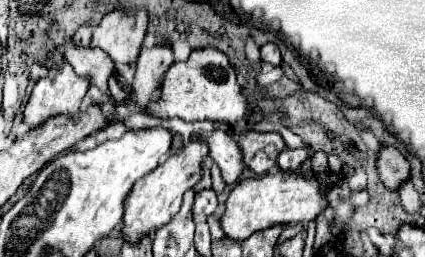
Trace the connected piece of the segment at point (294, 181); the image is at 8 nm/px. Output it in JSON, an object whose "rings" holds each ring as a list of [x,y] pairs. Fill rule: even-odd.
{"rings":[[[279,170],[275,176],[265,176],[263,180],[261,178],[255,178],[255,180],[243,180],[241,184],[235,186],[235,190],[231,192],[227,204],[225,204],[225,212],[221,214],[221,226],[223,226],[223,232],[225,236],[233,238],[233,240],[245,240],[249,238],[253,232],[259,232],[259,230],[265,230],[265,228],[271,228],[275,224],[289,224],[289,222],[313,222],[327,206],[327,192],[337,186],[341,182],[341,178],[345,178],[343,174],[333,174],[331,170],[327,172],[327,182],[325,186],[319,182],[319,176],[317,172],[311,176],[311,178],[305,178],[303,174],[297,174],[297,170]]]}

